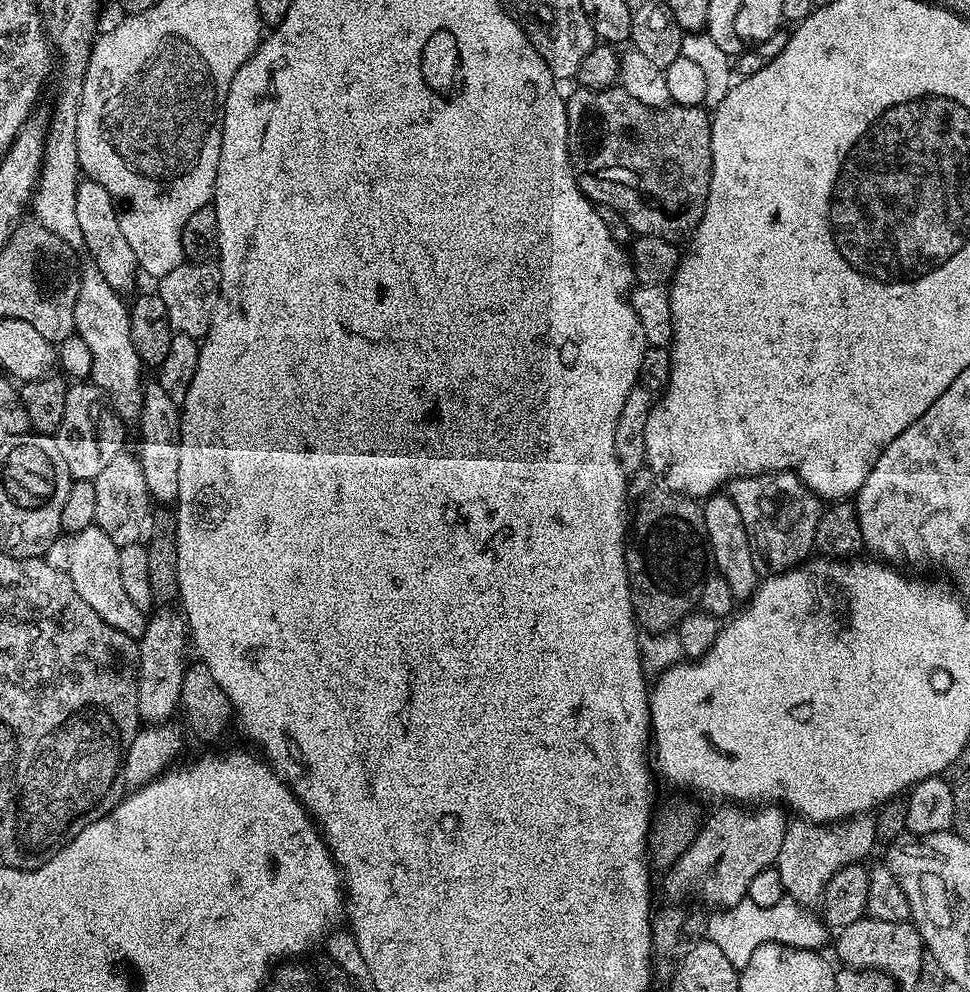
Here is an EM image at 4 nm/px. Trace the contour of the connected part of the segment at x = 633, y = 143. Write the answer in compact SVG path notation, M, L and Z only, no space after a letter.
M613 86L606 90L577 87L575 91L576 93L572 97L569 95L566 100L568 105L568 157L572 163L572 170L576 174L578 186L584 191L585 196L597 206L603 206L605 209L607 209L606 207L613 208L626 223L632 226L636 236L657 236L673 242L679 241L679 236L691 237L706 210L710 178L712 177L712 125L709 113L700 106L687 108L681 104L672 104L667 108L642 106L642 102L638 102L638 98L630 98L630 94L626 94L619 86Z

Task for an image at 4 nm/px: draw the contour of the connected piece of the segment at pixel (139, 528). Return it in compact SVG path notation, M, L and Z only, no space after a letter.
M123 450L118 453L92 481L95 491L95 527L104 530L110 542L114 542L119 549L141 543L150 524L150 497L146 490L146 478L142 478L139 459L129 452Z

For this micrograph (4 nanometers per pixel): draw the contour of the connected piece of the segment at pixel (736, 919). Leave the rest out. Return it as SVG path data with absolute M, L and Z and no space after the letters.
M785 898L778 902L778 906L754 906L754 902L742 899L738 901L733 908L716 910L707 917L707 939L714 942L714 946L718 946L718 950L722 950L722 954L726 954L726 958L730 958L730 962L736 969L743 970L746 962L750 962L750 954L754 954L754 950L758 950L758 946L763 944L788 944L792 948L805 948L811 952L823 949L823 944L830 940L830 929L823 919L811 916L809 909L803 904L797 904L791 898Z

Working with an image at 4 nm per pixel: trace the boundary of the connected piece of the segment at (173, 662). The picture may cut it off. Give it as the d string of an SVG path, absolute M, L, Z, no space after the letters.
M162 606L153 611L145 621L144 632L138 642L144 645L144 684L138 686L138 702L136 715L144 722L160 722L165 718L177 715L180 707L180 691L182 690L182 674L186 667L184 651L190 648L190 633L187 621L179 611L172 611L168 606Z

